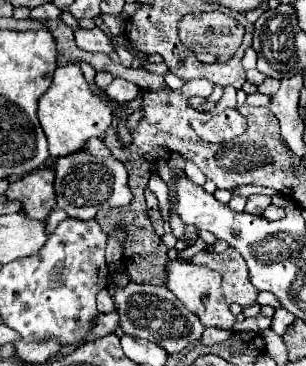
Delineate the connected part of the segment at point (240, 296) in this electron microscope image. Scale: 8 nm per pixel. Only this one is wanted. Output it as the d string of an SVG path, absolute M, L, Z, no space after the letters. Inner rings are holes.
M230 246L222 254L216 254L212 250L202 250L192 256L192 262L206 264L208 268L220 272L222 294L224 294L226 304L240 304L242 308L256 304L258 290L252 288L246 260L240 256L240 252L236 252L236 248Z

